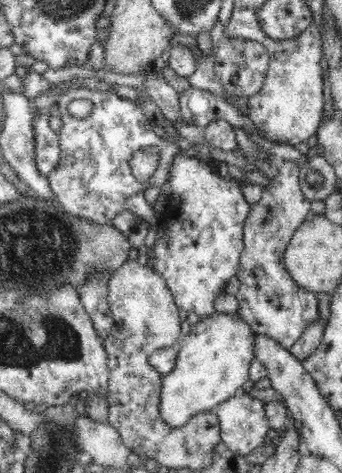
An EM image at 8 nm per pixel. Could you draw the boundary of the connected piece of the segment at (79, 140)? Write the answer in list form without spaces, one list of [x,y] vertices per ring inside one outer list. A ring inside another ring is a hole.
[[[78,88],[62,95],[55,105],[55,111],[63,120],[58,134],[61,156],[58,166],[46,177],[59,205],[69,214],[94,224],[111,224],[126,209],[126,202],[133,194],[152,186],[161,187],[168,180],[172,163],[180,149],[154,133],[155,124],[144,115],[144,110],[135,100],[130,101],[109,92]],[[72,100],[92,102],[92,114],[84,120],[72,116],[68,112],[68,104]],[[151,147],[160,150],[159,168],[148,180],[140,181],[132,175],[130,161],[134,152]]]

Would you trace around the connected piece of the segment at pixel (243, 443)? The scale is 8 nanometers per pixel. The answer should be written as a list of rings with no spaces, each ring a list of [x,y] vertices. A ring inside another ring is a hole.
[[[242,391],[217,406],[221,442],[228,450],[248,456],[272,433],[264,402]]]

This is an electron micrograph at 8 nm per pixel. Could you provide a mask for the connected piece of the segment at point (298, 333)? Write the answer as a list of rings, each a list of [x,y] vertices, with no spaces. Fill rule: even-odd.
[[[294,161],[279,162],[278,174],[271,179],[268,185],[263,187],[260,202],[251,205],[248,218],[245,220],[243,230],[243,248],[237,277],[240,280],[240,290],[236,294],[238,299],[237,313],[246,321],[252,330],[257,334],[262,334],[273,338],[280,346],[289,349],[294,346],[294,342],[302,336],[302,333],[319,319],[318,300],[315,294],[301,288],[285,267],[285,250],[290,244],[294,231],[310,215],[310,200],[304,197],[300,189],[299,178],[302,177],[304,168],[299,168],[299,163]]]

